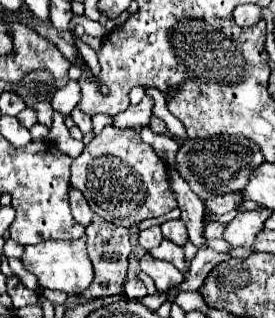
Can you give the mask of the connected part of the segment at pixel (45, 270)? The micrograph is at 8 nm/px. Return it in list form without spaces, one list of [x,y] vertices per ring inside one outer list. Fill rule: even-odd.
[[[85,237],[73,241],[41,241],[25,247],[21,257],[27,271],[31,271],[43,289],[57,289],[67,295],[81,295],[93,281],[93,265],[85,249]]]

